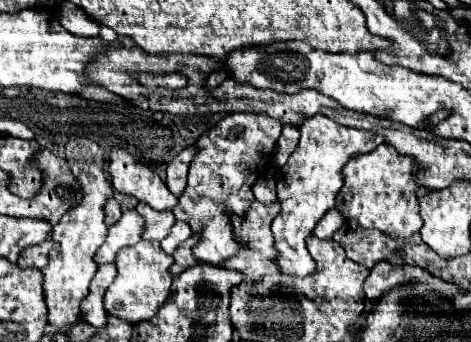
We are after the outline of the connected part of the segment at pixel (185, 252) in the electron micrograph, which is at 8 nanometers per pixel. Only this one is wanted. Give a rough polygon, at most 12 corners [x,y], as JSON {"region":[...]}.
{"region":[[195,238],[185,240],[173,252],[171,274],[183,272],[187,266],[199,264],[191,248]]}

